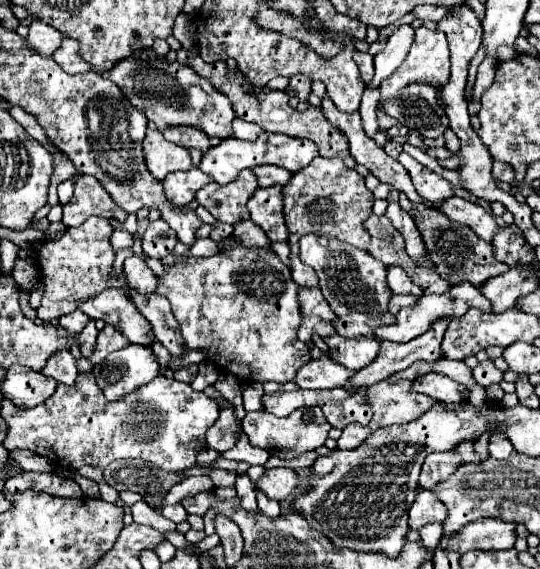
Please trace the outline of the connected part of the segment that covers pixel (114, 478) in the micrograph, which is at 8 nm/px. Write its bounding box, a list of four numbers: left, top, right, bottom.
[104,459,184,509]

